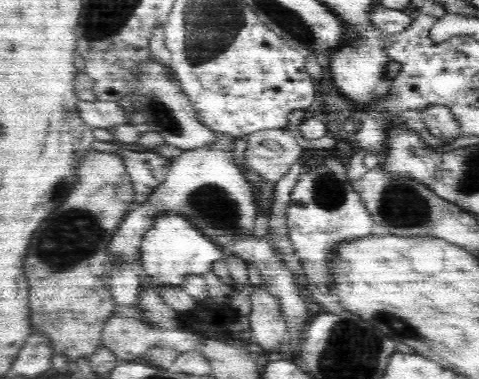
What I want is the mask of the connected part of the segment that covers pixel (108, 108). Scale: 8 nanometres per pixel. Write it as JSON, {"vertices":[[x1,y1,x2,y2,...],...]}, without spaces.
{"vertices":[[79,100,80,119,92,129,108,129,122,124,131,124,131,112,122,109,117,102]]}

